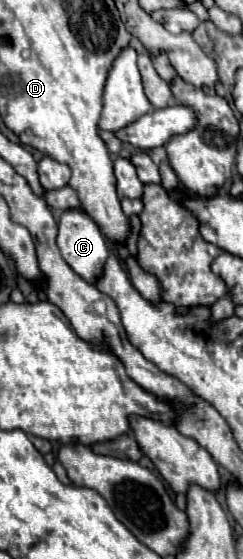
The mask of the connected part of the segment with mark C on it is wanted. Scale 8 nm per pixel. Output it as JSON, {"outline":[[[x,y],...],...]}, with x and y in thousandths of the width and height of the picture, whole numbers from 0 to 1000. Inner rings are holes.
{"outline":[[[280,376],[255,383],[239,401],[239,444],[255,451],[255,462],[280,469],[280,476],[362,508],[395,508],[403,497],[428,487],[428,472],[453,458],[453,444],[403,408],[403,401],[337,376]]]}

